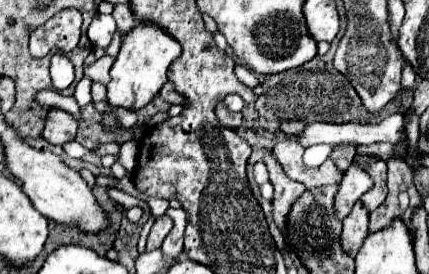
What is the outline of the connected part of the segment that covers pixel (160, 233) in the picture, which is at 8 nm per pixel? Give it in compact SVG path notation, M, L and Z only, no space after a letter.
M164 214L164 216L156 218L156 222L154 222L152 230L150 230L150 236L148 236L146 250L156 250L156 248L160 248L160 244L164 242L164 238L166 238L168 232L172 230L172 226L174 226L174 222L172 222L170 216Z

